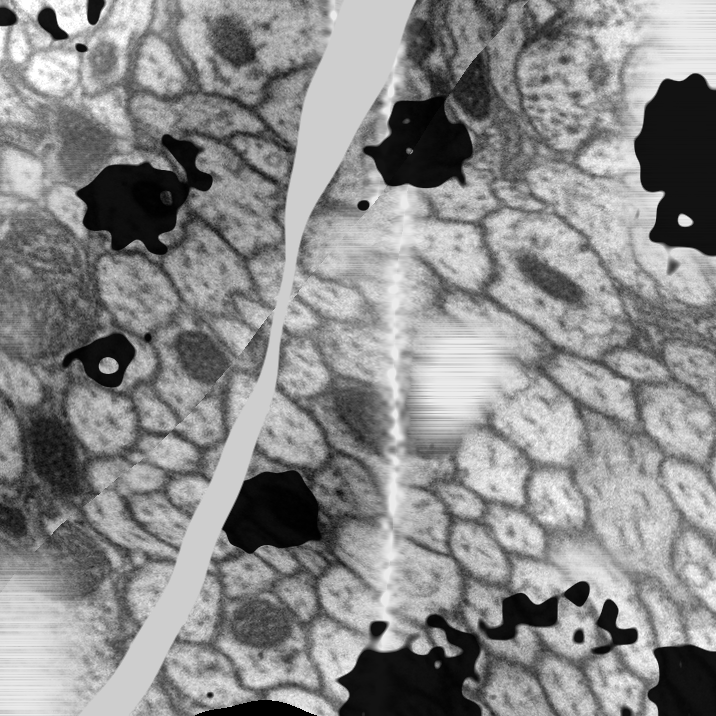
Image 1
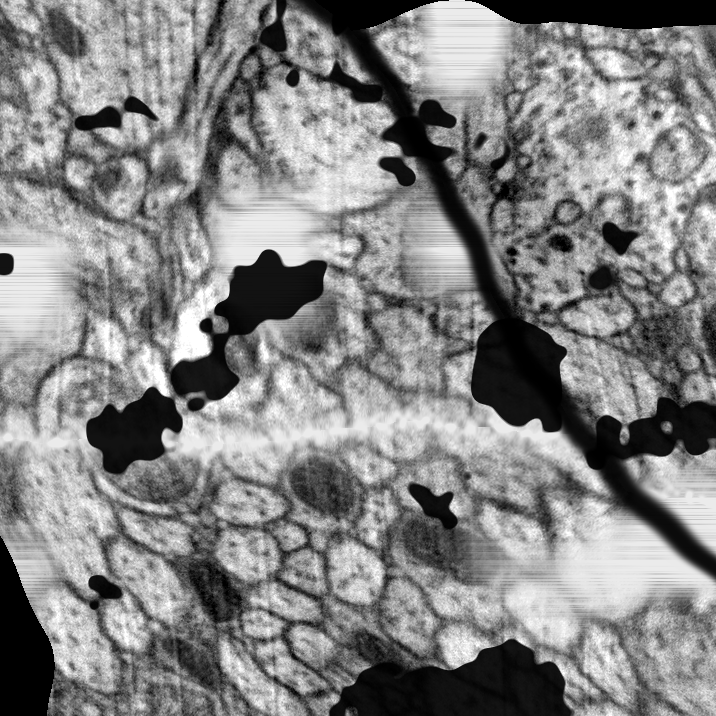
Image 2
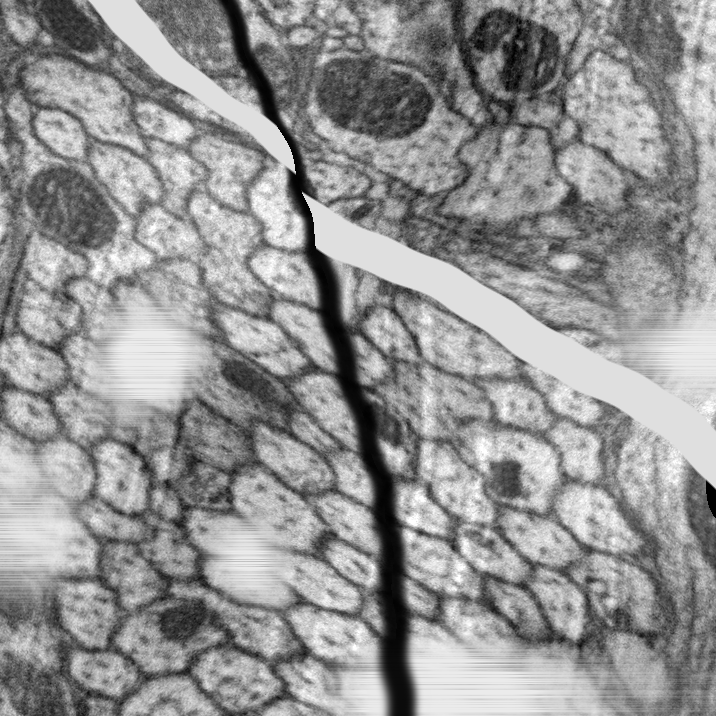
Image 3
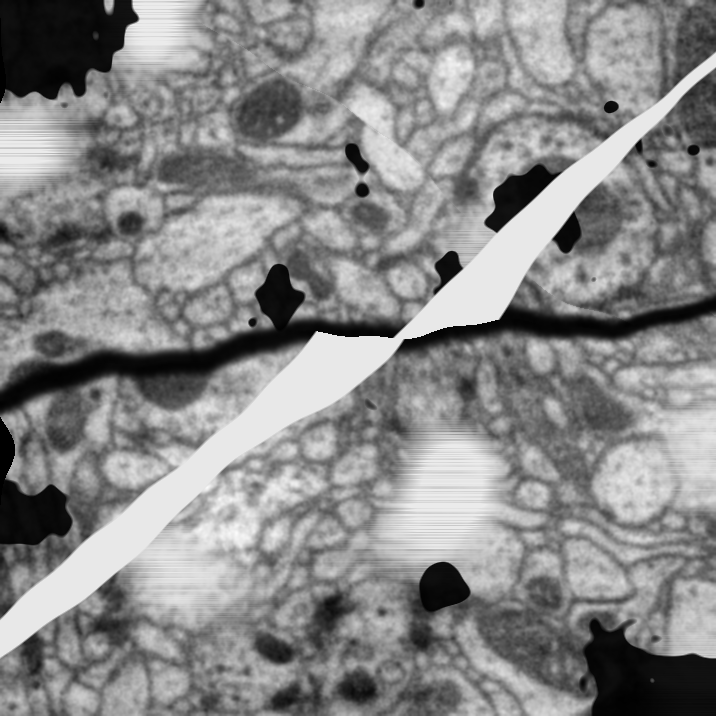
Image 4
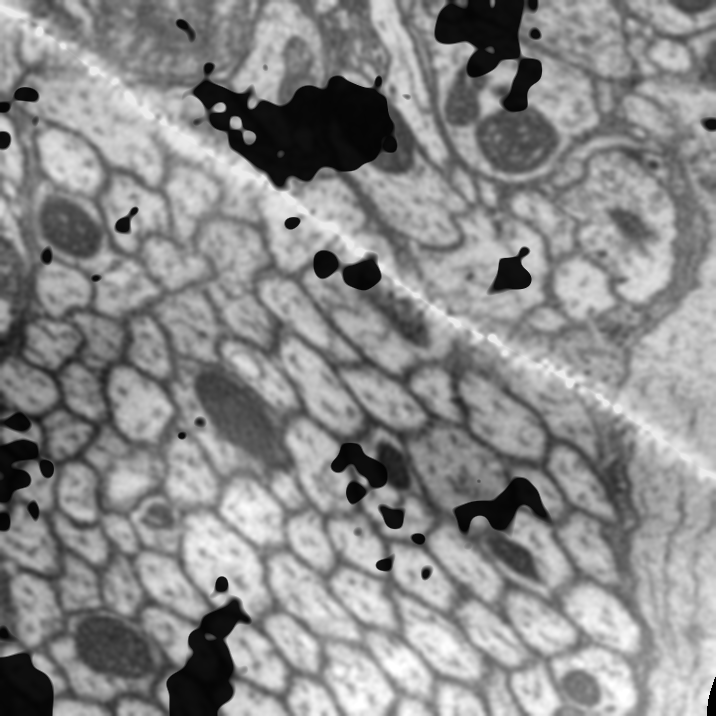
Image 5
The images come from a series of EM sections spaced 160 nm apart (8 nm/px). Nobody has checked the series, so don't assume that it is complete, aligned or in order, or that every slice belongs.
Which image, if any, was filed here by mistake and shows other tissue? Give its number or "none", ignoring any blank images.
4

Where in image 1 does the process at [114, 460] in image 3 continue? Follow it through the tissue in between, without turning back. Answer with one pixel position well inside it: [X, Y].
[196, 494]

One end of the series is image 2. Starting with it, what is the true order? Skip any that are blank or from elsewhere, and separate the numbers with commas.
2, 1, 5, 3

